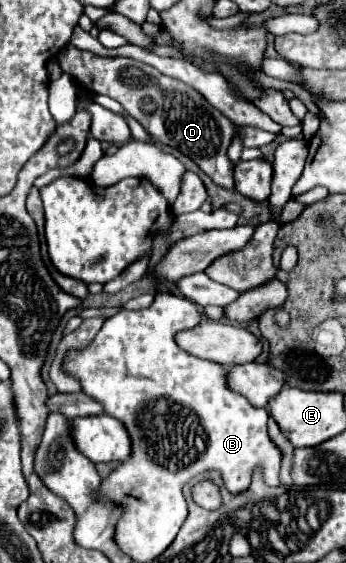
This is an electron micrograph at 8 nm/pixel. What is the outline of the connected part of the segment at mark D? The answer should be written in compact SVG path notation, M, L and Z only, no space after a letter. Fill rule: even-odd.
M65 45L59 51L57 61L61 69L69 73L83 91L101 93L119 101L121 107L133 119L137 119L145 129L149 129L153 117L159 117L163 121L161 141L165 145L173 145L183 155L193 159L201 167L201 171L205 171L219 187L235 189L233 163L227 157L227 147L231 145L235 125L213 105L209 105L199 91L173 77L161 75L155 67L145 65L141 61L129 57L101 57L91 51L75 49L73 45ZM125 67L127 67L127 75L121 75Z

